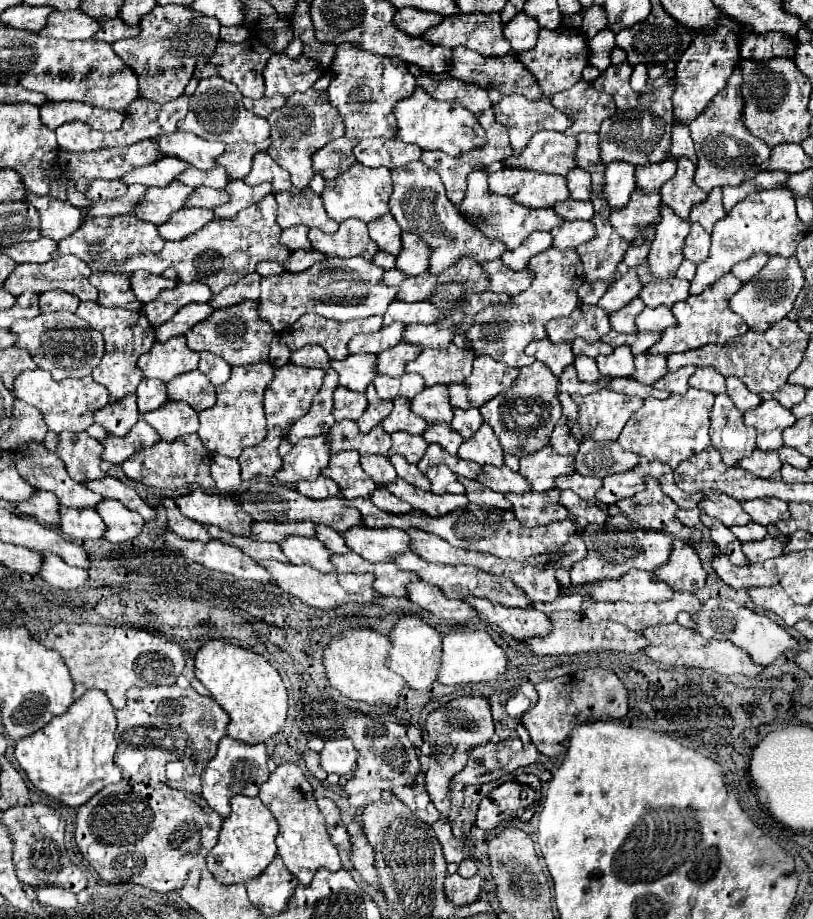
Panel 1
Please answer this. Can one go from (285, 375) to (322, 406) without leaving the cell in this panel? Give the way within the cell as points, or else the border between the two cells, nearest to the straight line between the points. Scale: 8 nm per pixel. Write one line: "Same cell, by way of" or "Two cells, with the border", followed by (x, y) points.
Two cells, with the border (286, 431), (310, 411), (314, 396), (322, 389), (322, 384), (325, 382), (328, 369)

